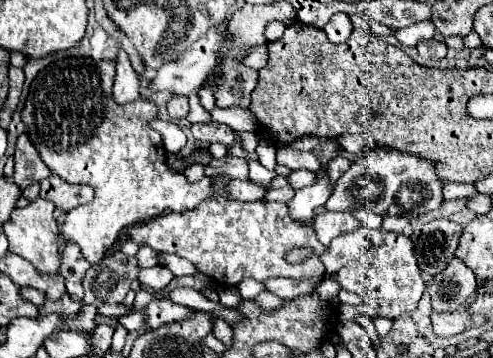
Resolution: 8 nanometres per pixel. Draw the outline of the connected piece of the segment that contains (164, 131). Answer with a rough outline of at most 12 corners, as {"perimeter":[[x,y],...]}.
{"perimeter":[[150,119],[148,125],[162,135],[164,149],[178,153],[186,135],[176,123]]}

